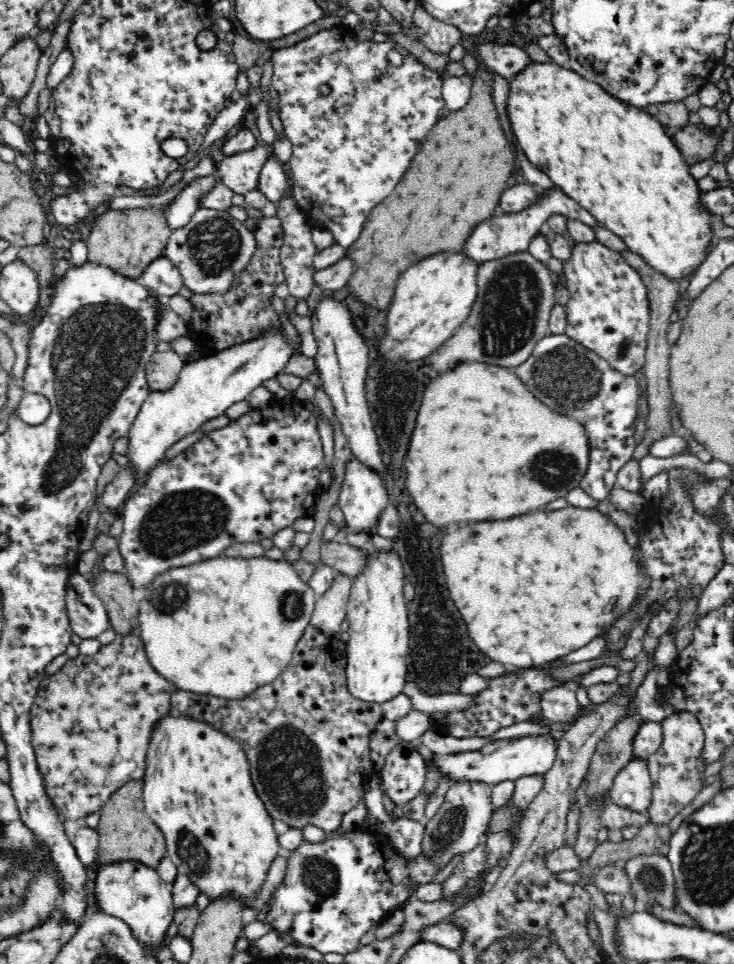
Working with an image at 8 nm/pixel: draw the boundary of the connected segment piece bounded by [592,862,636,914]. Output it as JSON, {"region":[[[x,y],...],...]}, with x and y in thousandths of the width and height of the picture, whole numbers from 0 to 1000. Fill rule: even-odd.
{"region":[[[847,894],[820,899],[807,913],[807,916],[823,927],[842,927],[849,932],[849,946],[857,948],[865,945],[866,935],[856,918],[856,910],[850,906]]]}

